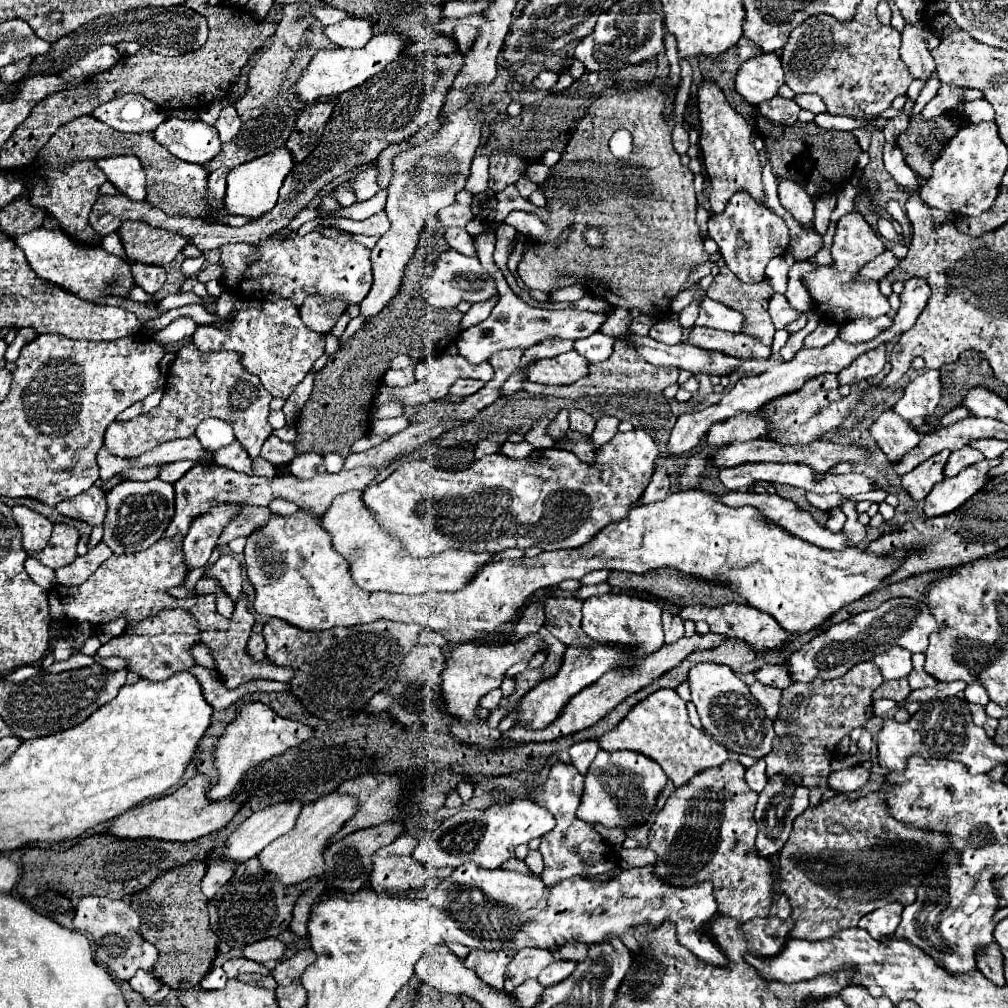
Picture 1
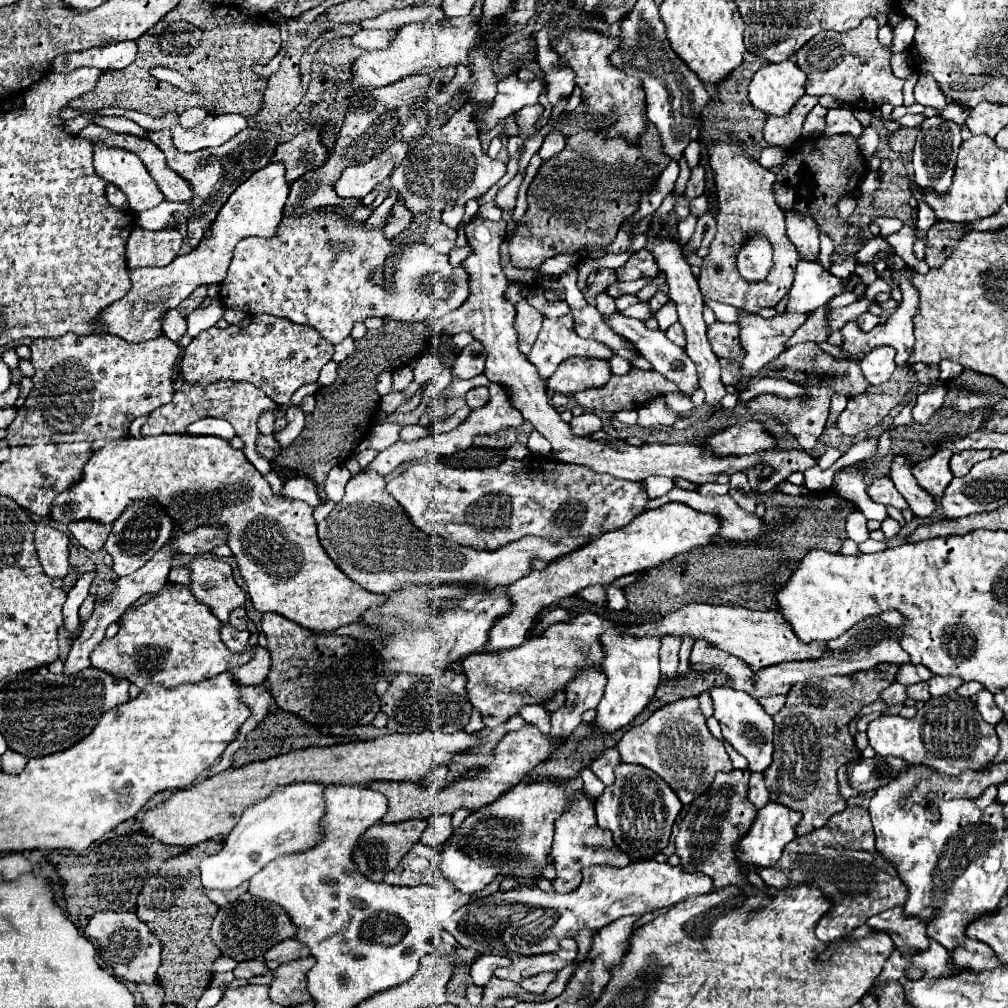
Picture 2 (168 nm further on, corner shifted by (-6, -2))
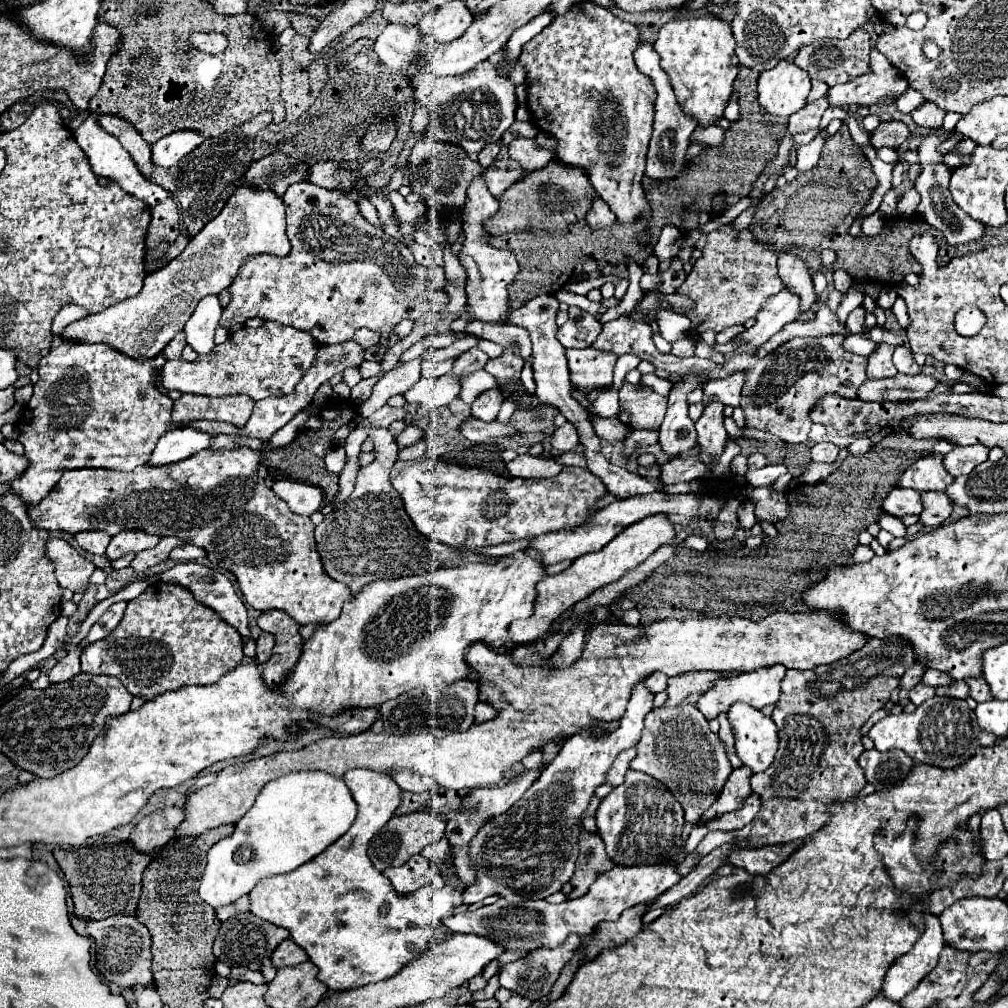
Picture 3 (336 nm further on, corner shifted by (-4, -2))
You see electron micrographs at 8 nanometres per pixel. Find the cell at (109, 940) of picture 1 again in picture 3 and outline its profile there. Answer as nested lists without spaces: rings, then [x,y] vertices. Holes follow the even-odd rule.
[[[114,915],[100,921],[88,921],[86,933],[96,943],[96,967],[106,977],[106,981],[116,983],[122,989],[136,985],[152,985],[152,951],[150,951],[150,931],[132,915]]]

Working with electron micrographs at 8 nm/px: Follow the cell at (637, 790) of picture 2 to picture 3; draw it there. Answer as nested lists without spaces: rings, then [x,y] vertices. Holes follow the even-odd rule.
[[[632,769],[626,773],[626,781],[600,801],[596,811],[598,835],[604,839],[606,851],[616,865],[670,863],[676,855],[684,853],[682,825],[684,811],[668,787],[654,777]]]

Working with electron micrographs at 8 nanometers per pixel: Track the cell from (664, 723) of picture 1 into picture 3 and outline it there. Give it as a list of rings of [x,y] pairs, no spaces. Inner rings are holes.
[[[684,701],[676,707],[658,707],[646,715],[642,737],[636,743],[636,759],[630,761],[630,769],[642,771],[664,783],[686,813],[686,821],[696,823],[698,815],[714,803],[714,795],[722,789],[724,781],[732,773],[732,765],[726,757],[724,743],[716,733],[708,729],[708,719],[698,711],[696,703]]]

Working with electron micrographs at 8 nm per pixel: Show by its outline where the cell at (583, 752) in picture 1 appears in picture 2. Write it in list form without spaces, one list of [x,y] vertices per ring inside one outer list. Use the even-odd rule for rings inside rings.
[[[612,747],[608,751],[604,751],[598,759],[592,761],[590,769],[596,773],[596,777],[604,783],[604,785],[612,785],[614,783],[614,767],[620,763],[620,751],[618,747]]]

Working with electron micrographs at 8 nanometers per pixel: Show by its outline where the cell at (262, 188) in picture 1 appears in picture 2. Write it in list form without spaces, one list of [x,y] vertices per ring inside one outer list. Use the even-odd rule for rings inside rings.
[[[270,163],[264,169],[256,171],[246,183],[242,183],[220,209],[216,221],[210,227],[208,241],[200,241],[190,253],[176,257],[166,267],[144,267],[128,269],[132,277],[132,289],[120,301],[114,301],[102,311],[96,319],[94,329],[106,331],[110,335],[122,337],[128,343],[142,343],[162,335],[162,317],[164,311],[176,309],[196,287],[200,285],[220,285],[224,273],[232,261],[232,251],[240,239],[246,237],[272,237],[276,235],[282,209],[288,197],[288,183],[284,179],[284,163]]]

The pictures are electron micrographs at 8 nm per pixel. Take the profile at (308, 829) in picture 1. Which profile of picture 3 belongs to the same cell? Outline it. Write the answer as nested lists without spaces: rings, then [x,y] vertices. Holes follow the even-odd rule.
[[[350,769],[344,781],[358,803],[352,827],[324,849],[318,859],[310,859],[290,873],[262,879],[248,893],[250,911],[288,929],[294,943],[308,951],[308,957],[318,967],[318,979],[332,991],[348,991],[394,977],[406,963],[428,949],[436,925],[454,911],[448,891],[426,885],[402,895],[370,865],[366,845],[400,805],[400,787],[390,775]]]

